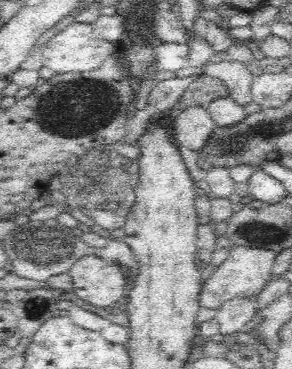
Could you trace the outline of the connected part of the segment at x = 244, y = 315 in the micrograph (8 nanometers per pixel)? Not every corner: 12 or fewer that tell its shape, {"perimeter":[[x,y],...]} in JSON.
{"perimeter":[[237,297],[215,316],[219,332],[243,331],[257,311],[253,298]]}

